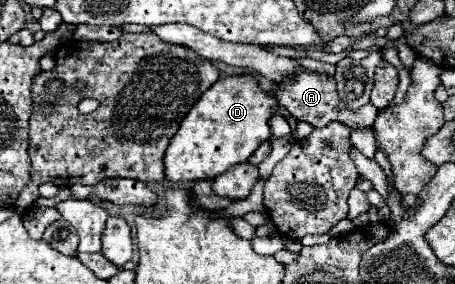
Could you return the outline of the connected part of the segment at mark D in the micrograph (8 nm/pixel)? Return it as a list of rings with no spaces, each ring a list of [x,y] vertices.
[[[226,77],[216,81],[200,101],[192,107],[192,113],[184,117],[180,133],[172,137],[168,153],[164,153],[164,175],[168,181],[202,181],[214,179],[234,165],[246,163],[248,157],[270,139],[268,119],[276,111],[276,101],[270,93],[258,87],[252,77]]]

